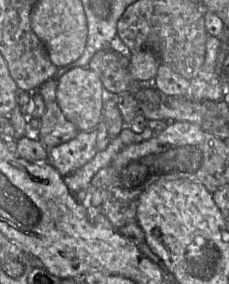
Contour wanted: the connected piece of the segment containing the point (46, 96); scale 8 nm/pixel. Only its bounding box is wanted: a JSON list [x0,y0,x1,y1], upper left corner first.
[35,78,79,147]

